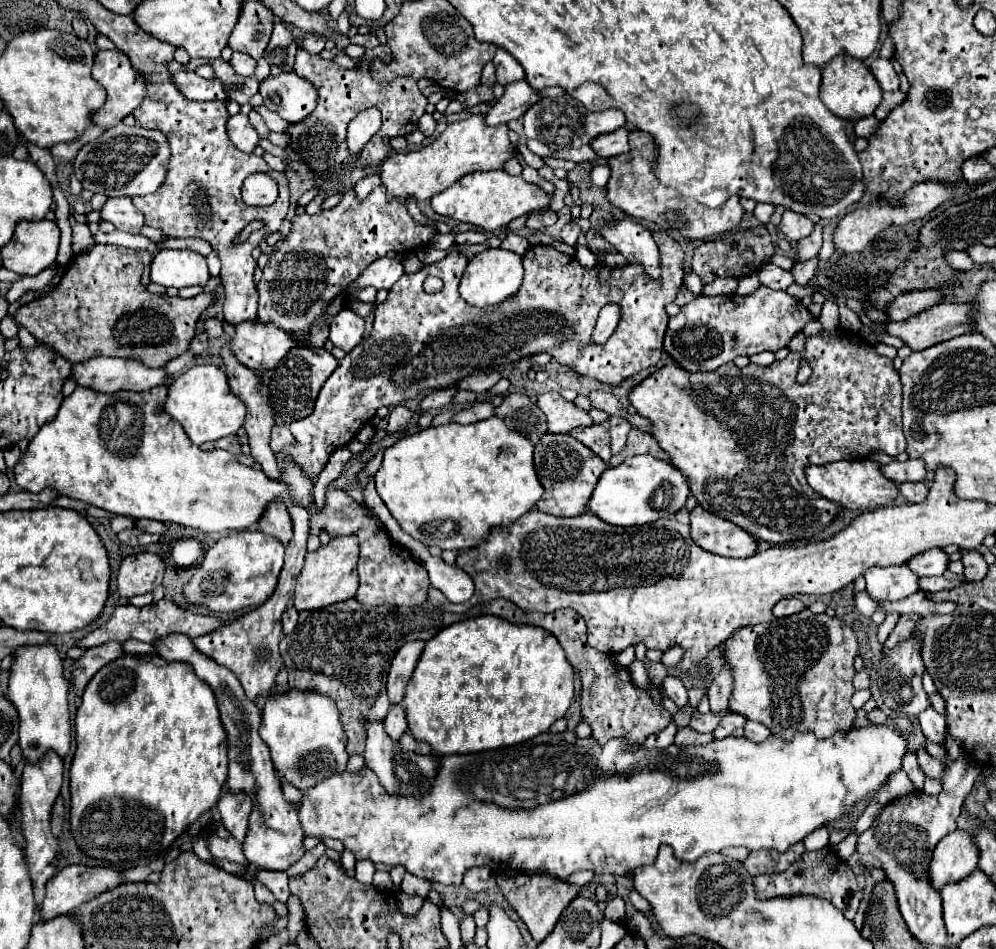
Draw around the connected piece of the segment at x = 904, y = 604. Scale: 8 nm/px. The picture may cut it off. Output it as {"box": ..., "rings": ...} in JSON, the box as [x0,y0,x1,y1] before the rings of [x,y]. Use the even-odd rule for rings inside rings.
{"box":[883,592,957,616],"rings":[[[915,592],[903,600],[897,602],[883,602],[885,612],[899,612],[899,614],[909,614],[909,612],[917,612],[921,616],[927,614],[951,614],[957,604],[955,602],[933,602],[925,592]]]}

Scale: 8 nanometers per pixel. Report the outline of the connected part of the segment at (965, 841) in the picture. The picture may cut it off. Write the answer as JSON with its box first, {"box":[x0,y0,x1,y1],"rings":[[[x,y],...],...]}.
{"box":[929,830,979,890],"rings":[[[955,830],[939,840],[929,862],[929,882],[935,890],[945,884],[967,878],[977,868],[979,850],[973,846],[971,834]]]}

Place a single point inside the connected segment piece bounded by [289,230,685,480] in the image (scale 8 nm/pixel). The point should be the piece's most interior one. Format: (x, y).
(419, 342)

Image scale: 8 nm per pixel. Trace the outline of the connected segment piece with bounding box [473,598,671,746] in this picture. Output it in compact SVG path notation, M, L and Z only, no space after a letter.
M493 600L487 604L487 608L475 606L473 612L487 612L487 614L495 614L511 624L531 624L531 626L541 626L545 630L549 630L561 644L561 648L567 654L569 664L579 672L581 676L581 716L583 720L591 726L593 730L593 738L601 744L605 744L607 740L613 738L625 738L629 744L641 744L647 740L647 736L661 732L669 722L671 722L671 714L657 706L655 702L651 702L649 692L637 688L631 678L627 668L617 666L609 660L607 654L599 654L599 650L591 648L587 644L587 628L585 628L585 620L575 614L575 610L557 610L553 614L539 614L539 612L523 612L519 610L515 604L511 604L509 600Z

